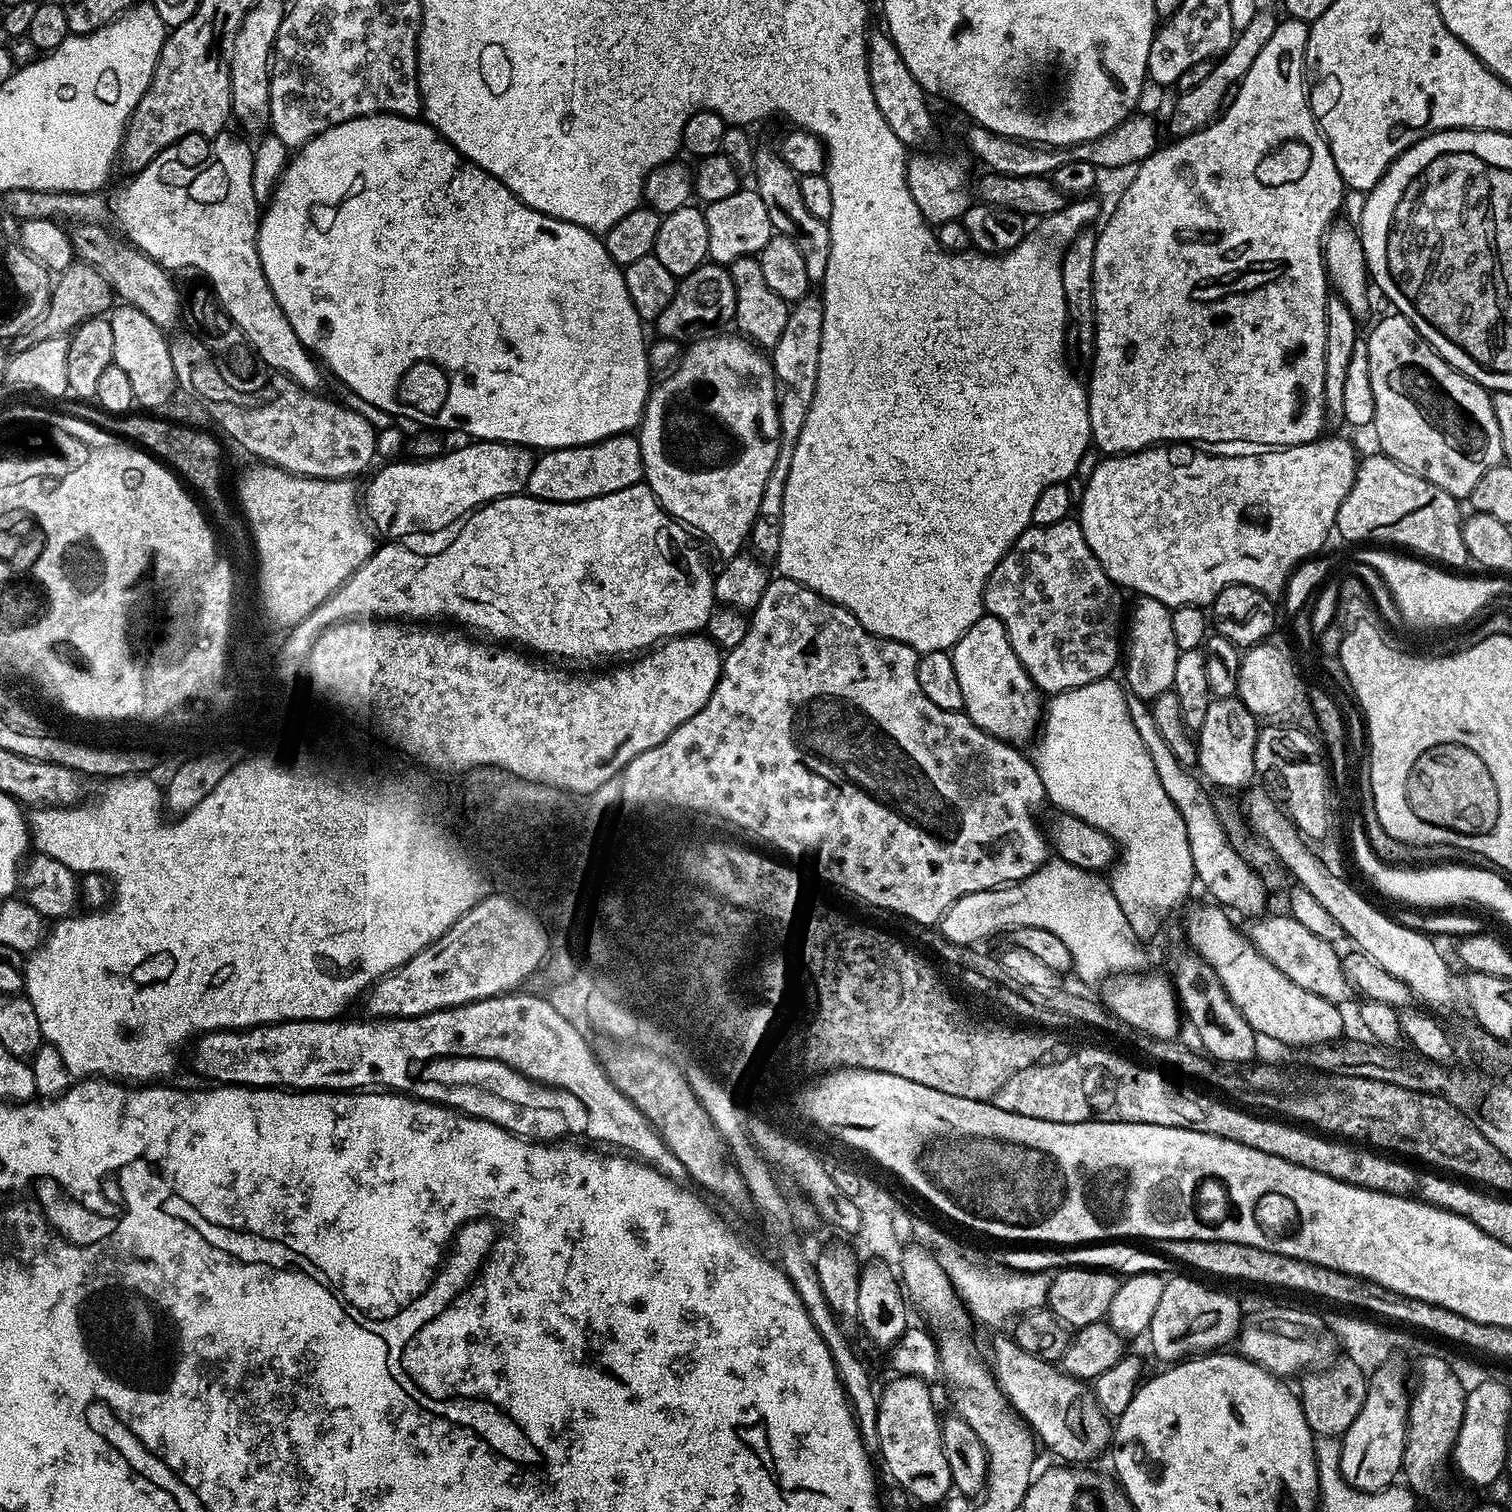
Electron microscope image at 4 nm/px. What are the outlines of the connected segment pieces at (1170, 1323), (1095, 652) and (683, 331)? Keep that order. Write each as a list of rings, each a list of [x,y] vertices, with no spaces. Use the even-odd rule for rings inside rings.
[[[1173,1275],[1165,1281],[1162,1299],[1154,1311],[1148,1331],[1155,1356],[1173,1364],[1195,1354],[1212,1352],[1239,1335],[1244,1312],[1237,1300],[1190,1278]],[[1172,1279],[1172,1280],[1171,1280]],[[1190,1354],[1189,1356],[1186,1356]]]
[[[1069,518],[1041,528],[1030,526],[1014,542],[1014,546],[994,566],[994,574],[984,587],[984,610],[998,618],[1006,630],[1006,638],[1018,654],[1018,662],[1030,674],[1044,694],[1055,694],[1086,686],[1090,682],[1107,680],[1116,663],[1122,660],[1122,621],[1126,604],[1121,589],[1102,570],[1094,550],[1086,542],[1079,523]]]
[[[706,262],[690,275],[679,277],[674,298],[670,298],[670,306],[658,314],[654,328],[660,331],[657,333],[665,340],[691,342],[727,329],[724,327],[731,325],[735,318],[736,295],[728,268],[723,264]]]

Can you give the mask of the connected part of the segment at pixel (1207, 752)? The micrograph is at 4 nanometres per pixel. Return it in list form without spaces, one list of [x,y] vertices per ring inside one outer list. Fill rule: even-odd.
[[[1236,696],[1213,698],[1208,703],[1206,718],[1198,730],[1196,740],[1196,759],[1201,772],[1199,775],[1208,784],[1217,784],[1220,788],[1247,789],[1252,776],[1257,775],[1254,754],[1260,730],[1258,717],[1250,714],[1250,710],[1246,710],[1246,706]]]

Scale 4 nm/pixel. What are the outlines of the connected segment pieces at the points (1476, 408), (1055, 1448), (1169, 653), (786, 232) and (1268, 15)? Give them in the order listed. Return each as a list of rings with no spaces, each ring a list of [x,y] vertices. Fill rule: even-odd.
[[[1399,314],[1391,315],[1382,317],[1373,326],[1372,333],[1367,333],[1366,336],[1368,353],[1370,354],[1370,387],[1374,390],[1374,418],[1372,419],[1371,427],[1373,429],[1376,428],[1376,440],[1380,443],[1379,451],[1383,455],[1390,457],[1394,462],[1398,462],[1406,470],[1418,474],[1418,478],[1426,478],[1426,482],[1434,482],[1434,486],[1446,490],[1446,494],[1457,498],[1463,498],[1463,496],[1464,498],[1471,497],[1474,486],[1478,486],[1478,478],[1482,478],[1482,474],[1486,474],[1486,470],[1490,470],[1495,464],[1499,464],[1504,460],[1502,430],[1498,426],[1498,418],[1494,414],[1492,392],[1481,386],[1478,382],[1474,382],[1466,374],[1459,372],[1454,366],[1446,363],[1432,349],[1430,342],[1426,342],[1426,338],[1422,338],[1422,334],[1418,334],[1418,330],[1405,316]]]
[[[1011,1335],[993,1336],[996,1337],[992,1340],[990,1367],[996,1385],[1043,1447],[1045,1444],[1064,1462],[1092,1460],[1104,1447],[1109,1447],[1114,1436],[1113,1425],[1097,1402],[1095,1391],[1085,1381],[1067,1376],[1053,1361],[1044,1359],[1043,1355],[1035,1356],[1022,1350],[1022,1346],[1018,1346]]]
[[[1140,596],[1137,601],[1133,608],[1131,605],[1130,615],[1126,620],[1126,688],[1144,701],[1151,702],[1171,689],[1174,682],[1174,666],[1178,666],[1181,650],[1174,642],[1174,630],[1170,626],[1172,613],[1168,605],[1149,596]]]
[[[764,148],[755,153],[754,156],[754,173],[756,172],[756,191],[762,198],[762,202],[766,202],[766,214],[770,214],[770,222],[773,229],[779,235],[790,238],[790,242],[794,242],[794,246],[798,246],[798,251],[802,253],[802,259],[806,262],[806,274],[809,281],[823,281],[826,274],[826,262],[830,262],[830,230],[827,223],[818,218],[814,218],[814,214],[810,214],[810,210],[806,210],[806,202],[802,202],[802,190],[800,189],[800,177],[796,175],[794,170],[790,170],[790,166],[786,162],[782,162],[779,151]]]
[[[1261,7],[1254,14],[1254,18],[1250,18],[1250,26],[1241,28],[1235,33],[1228,51],[1215,61],[1210,74],[1192,90],[1186,90],[1176,96],[1172,117],[1168,120],[1168,128],[1173,132],[1171,134],[1173,137],[1189,136],[1191,132],[1196,132],[1200,128],[1207,128],[1220,115],[1230,93],[1244,79],[1246,70],[1250,70],[1250,66],[1254,66],[1254,58],[1258,58],[1262,46],[1266,46],[1266,42],[1270,42],[1277,23],[1278,16],[1275,16],[1270,9]]]

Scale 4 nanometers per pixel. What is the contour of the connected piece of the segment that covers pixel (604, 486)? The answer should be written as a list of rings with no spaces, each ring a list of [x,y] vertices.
[[[632,434],[607,436],[596,444],[581,448],[553,448],[532,465],[527,491],[540,500],[553,500],[559,504],[575,500],[598,498],[644,480],[644,463],[639,439]]]

